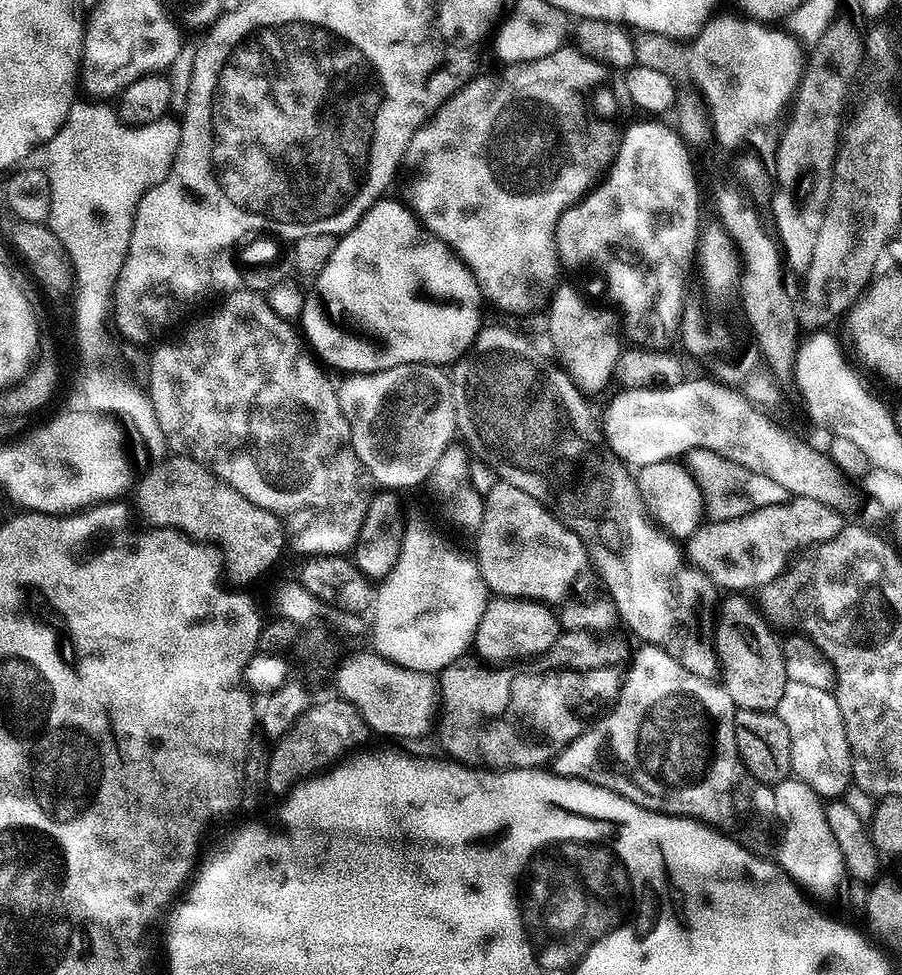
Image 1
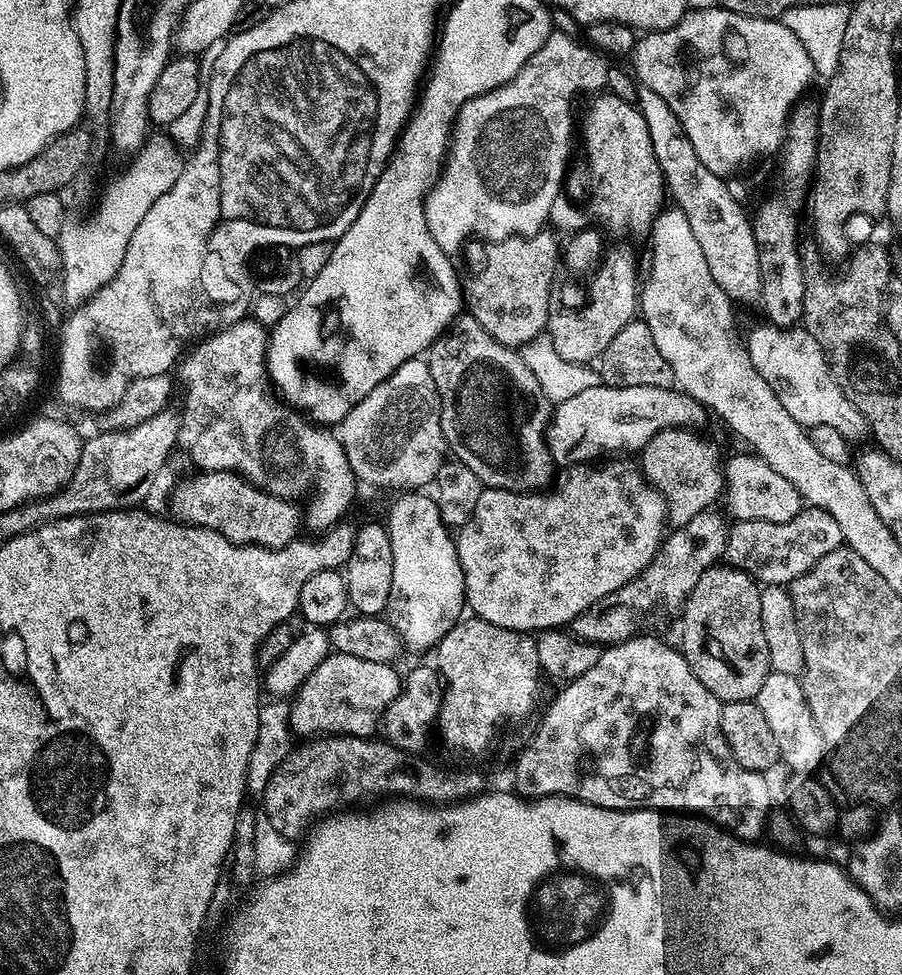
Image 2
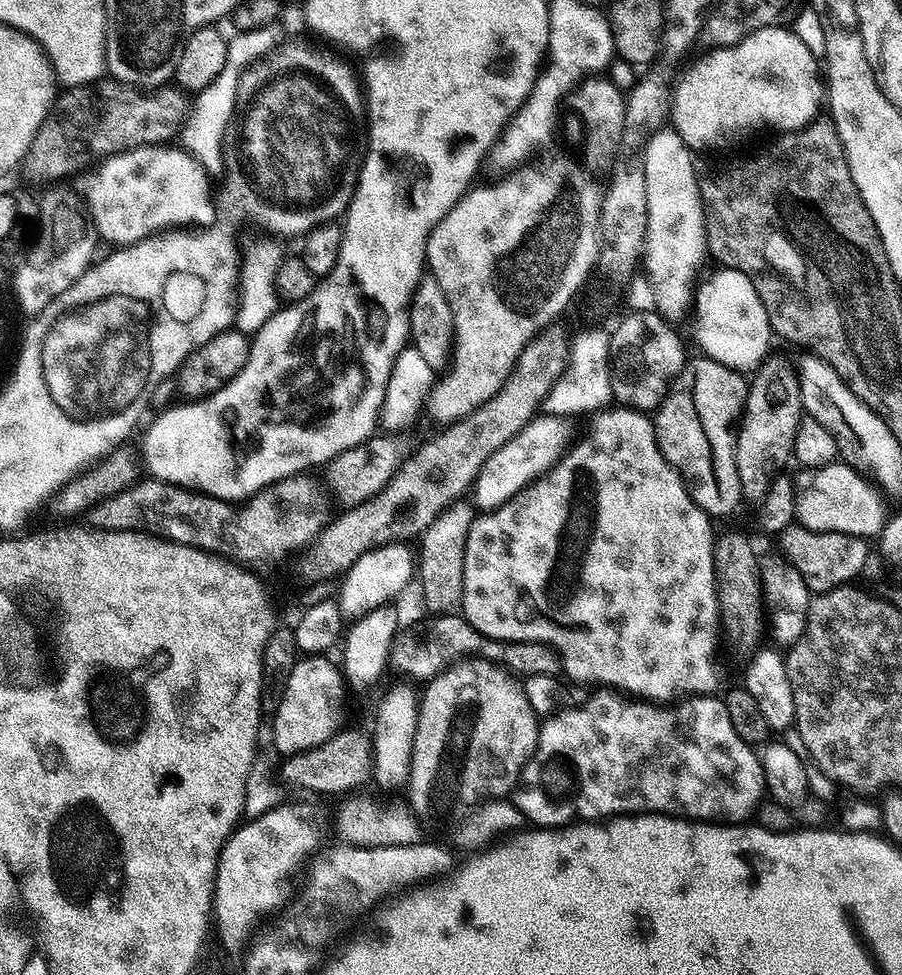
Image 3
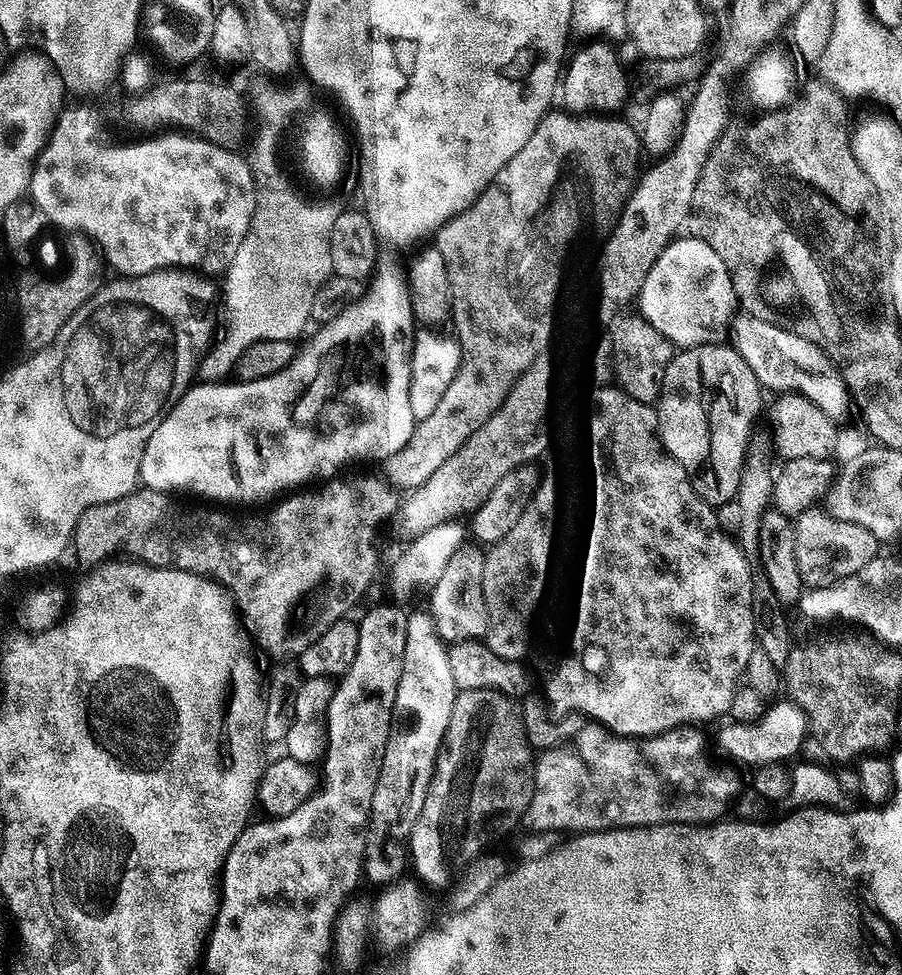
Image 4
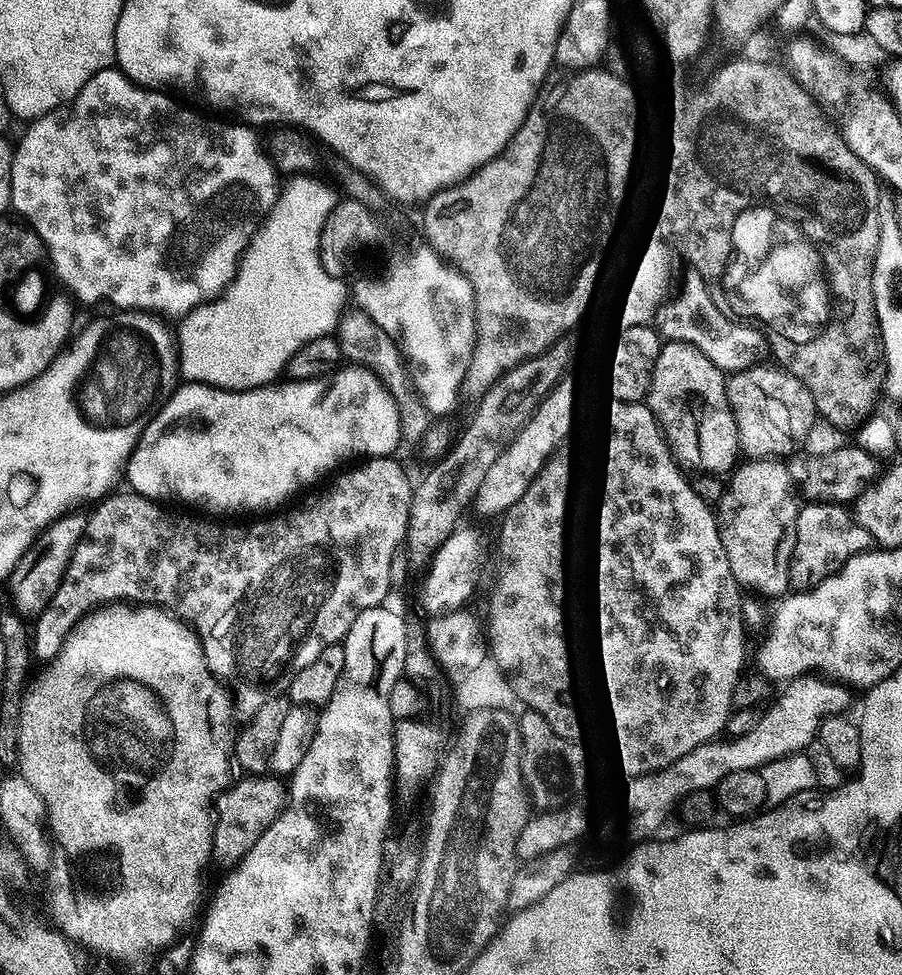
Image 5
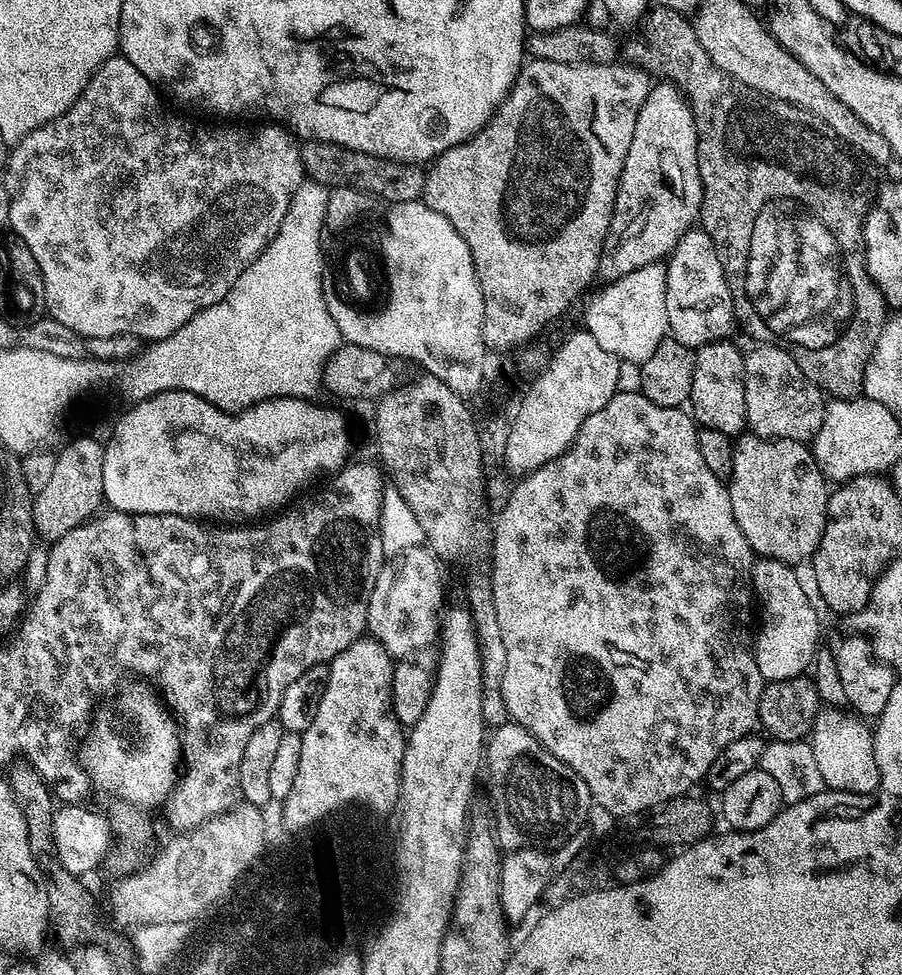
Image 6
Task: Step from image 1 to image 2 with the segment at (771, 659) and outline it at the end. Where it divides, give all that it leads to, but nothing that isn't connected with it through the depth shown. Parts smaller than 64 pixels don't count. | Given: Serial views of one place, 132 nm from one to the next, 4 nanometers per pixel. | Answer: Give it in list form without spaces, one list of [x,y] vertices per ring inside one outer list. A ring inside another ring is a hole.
[[[727,562],[717,563],[708,568],[702,578],[689,594],[688,601],[679,617],[680,641],[678,647],[684,653],[690,670],[722,702],[738,702],[739,700],[755,700],[758,690],[762,690],[762,682],[766,682],[770,671],[770,653],[766,651],[766,637],[762,631],[762,598],[761,585],[749,572],[734,568]]]

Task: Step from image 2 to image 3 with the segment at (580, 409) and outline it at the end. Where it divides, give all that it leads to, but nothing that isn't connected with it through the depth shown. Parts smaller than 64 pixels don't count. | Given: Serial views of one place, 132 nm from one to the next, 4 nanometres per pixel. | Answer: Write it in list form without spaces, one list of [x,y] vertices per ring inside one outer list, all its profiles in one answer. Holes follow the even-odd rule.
[[[537,414],[506,446],[494,450],[476,476],[476,482],[470,496],[475,507],[481,513],[492,512],[500,508],[514,494],[518,494],[527,484],[549,472],[573,443],[572,432],[568,429],[569,421],[562,416]]]

